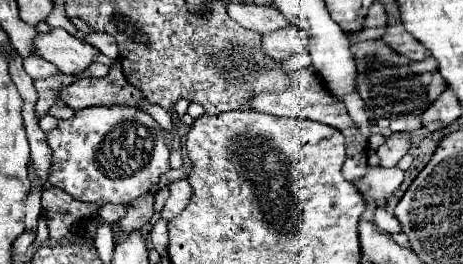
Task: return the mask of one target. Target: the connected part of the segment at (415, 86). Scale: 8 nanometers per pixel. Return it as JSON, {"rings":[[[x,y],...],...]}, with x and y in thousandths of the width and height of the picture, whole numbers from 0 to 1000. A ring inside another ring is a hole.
{"rings":[[[823,148],[767,163],[762,208],[771,231],[771,352],[793,390],[788,413],[814,443],[849,443],[892,428],[901,413],[918,420],[961,330],[935,216],[918,216],[914,231],[883,231],[857,208]]]}

